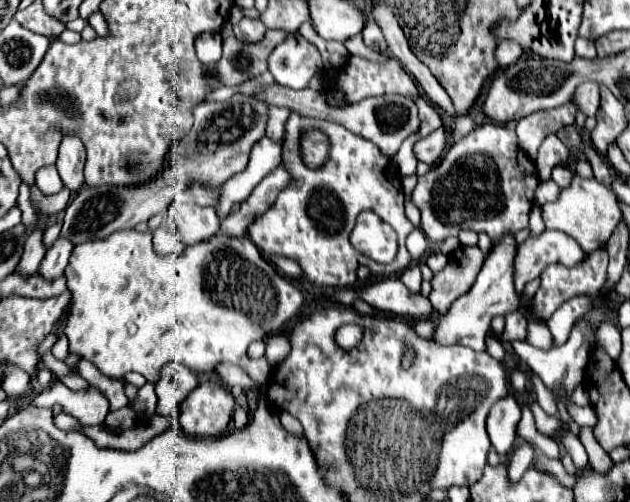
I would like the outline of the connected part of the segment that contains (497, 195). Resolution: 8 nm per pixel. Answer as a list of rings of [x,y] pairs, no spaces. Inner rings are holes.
[[[488,122],[488,124],[484,124],[484,126],[480,126],[480,128],[476,128],[476,130],[472,130],[468,136],[464,136],[464,138],[460,138],[448,152],[446,152],[446,156],[442,158],[442,162],[438,164],[438,166],[434,166],[426,176],[420,176],[418,178],[418,184],[416,184],[416,188],[414,188],[414,192],[412,192],[412,202],[418,206],[418,210],[420,210],[420,214],[422,214],[422,224],[420,224],[420,228],[424,230],[424,234],[428,236],[428,240],[430,242],[434,242],[434,244],[438,244],[438,242],[444,242],[448,236],[458,236],[462,230],[474,230],[474,232],[486,232],[488,236],[490,236],[490,240],[492,240],[492,244],[498,244],[500,240],[502,240],[502,236],[506,236],[506,234],[514,234],[514,232],[520,232],[520,230],[524,230],[526,226],[528,226],[528,214],[530,214],[530,210],[532,210],[532,202],[534,202],[534,190],[536,190],[536,186],[538,186],[538,172],[536,172],[536,166],[534,164],[530,164],[530,158],[518,148],[518,140],[516,140],[516,132],[514,132],[514,126],[516,126],[516,122],[508,122],[508,124],[492,124],[492,122]]]

